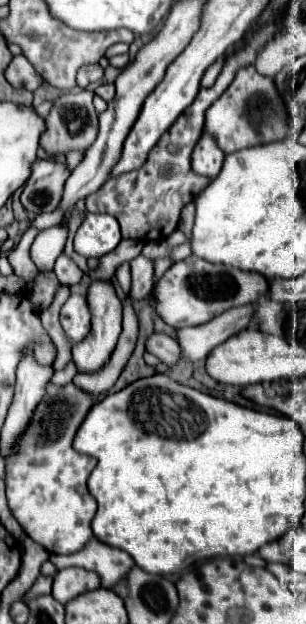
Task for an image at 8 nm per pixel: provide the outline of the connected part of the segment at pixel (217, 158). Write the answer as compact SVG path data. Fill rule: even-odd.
M204 130L192 152L192 168L194 168L194 172L198 172L202 176L214 178L222 168L224 156L226 154L218 148L214 138L210 138L210 134L206 134L206 130Z

